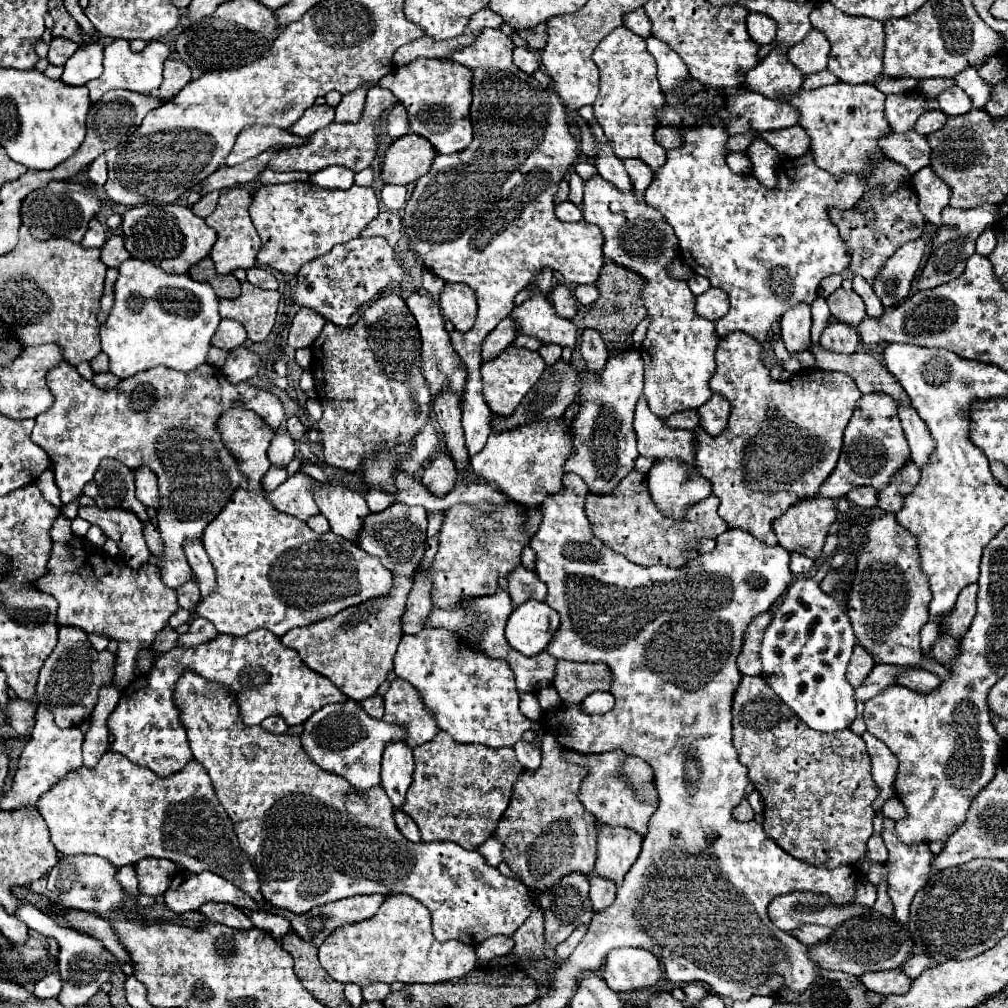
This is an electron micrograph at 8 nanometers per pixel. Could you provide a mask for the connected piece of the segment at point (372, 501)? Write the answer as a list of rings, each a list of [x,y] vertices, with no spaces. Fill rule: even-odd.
[[[370,489],[366,495],[366,503],[372,513],[380,513],[392,505],[392,497],[388,497],[388,493],[384,493],[382,489]]]

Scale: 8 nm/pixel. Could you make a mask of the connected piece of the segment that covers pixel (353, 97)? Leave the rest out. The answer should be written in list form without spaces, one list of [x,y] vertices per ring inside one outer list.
[[[370,85],[368,87],[358,87],[350,93],[346,93],[340,101],[340,105],[336,107],[336,121],[342,123],[342,121],[356,121],[364,109],[364,101],[366,101],[366,93],[368,93]]]

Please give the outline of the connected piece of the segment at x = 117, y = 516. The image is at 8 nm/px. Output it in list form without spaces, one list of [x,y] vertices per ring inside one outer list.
[[[80,507],[78,517],[86,519],[92,525],[98,525],[106,537],[116,541],[120,555],[124,557],[126,565],[136,571],[140,565],[148,563],[152,553],[146,547],[142,521],[126,509],[98,509],[94,507]]]

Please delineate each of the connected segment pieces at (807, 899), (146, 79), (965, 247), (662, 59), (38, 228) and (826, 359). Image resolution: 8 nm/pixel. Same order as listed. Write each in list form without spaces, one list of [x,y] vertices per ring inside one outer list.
[[[796,891],[788,895],[778,895],[768,905],[768,915],[774,925],[782,931],[792,931],[804,923],[816,923],[826,927],[836,927],[840,921],[848,917],[856,917],[866,913],[868,909],[860,905],[844,905],[844,909],[836,909],[826,895]]]
[[[116,39],[104,49],[104,73],[100,79],[90,81],[86,87],[90,89],[90,101],[96,103],[100,97],[110,89],[128,89],[138,91],[142,95],[156,95],[160,83],[162,83],[162,65],[168,59],[170,49],[162,41],[150,41],[144,51],[132,53],[128,47],[128,41]]]
[[[988,203],[980,205],[980,207],[974,207],[974,209],[946,207],[942,211],[942,225],[936,229],[934,239],[932,239],[934,253],[928,259],[928,263],[926,263],[926,267],[922,269],[922,275],[920,275],[920,291],[934,289],[942,283],[948,283],[948,281],[960,277],[964,267],[966,267],[964,261],[970,255],[974,255],[974,243],[976,243],[978,235],[984,233],[988,227],[992,227],[992,223],[996,221],[996,215],[998,215],[998,207],[988,205]]]
[[[648,37],[646,43],[648,43],[648,51],[654,55],[658,63],[658,81],[662,91],[680,95],[682,89],[686,87],[684,83],[688,83],[688,67],[684,65],[678,53],[668,49],[668,45],[664,45],[664,41],[656,37]]]
[[[52,181],[46,187],[32,191],[22,201],[20,215],[22,215],[22,225],[30,229],[30,235],[34,239],[44,241],[54,237],[64,237],[78,243],[88,229],[88,221],[100,211],[100,207],[102,207],[102,201],[96,199],[96,195],[90,189],[70,181]]]
[[[810,345],[810,351],[816,357],[816,365],[824,371],[844,371],[848,373],[858,389],[862,393],[872,393],[872,391],[884,391],[896,401],[908,403],[908,395],[900,387],[900,383],[892,377],[892,373],[886,371],[884,365],[878,363],[878,359],[870,353],[850,353],[850,355],[840,355],[834,351],[824,349],[822,345]]]

